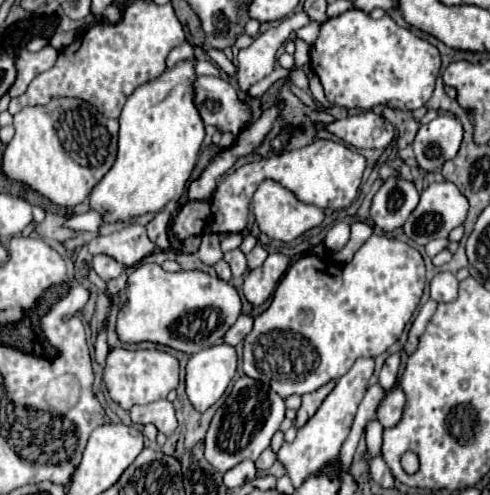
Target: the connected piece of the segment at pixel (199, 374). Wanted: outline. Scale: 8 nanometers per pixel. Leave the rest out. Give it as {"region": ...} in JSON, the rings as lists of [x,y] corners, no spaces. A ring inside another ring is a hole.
{"region":[[[213,345],[191,355],[185,367],[185,393],[197,411],[209,409],[227,389],[237,369],[231,345]]]}

